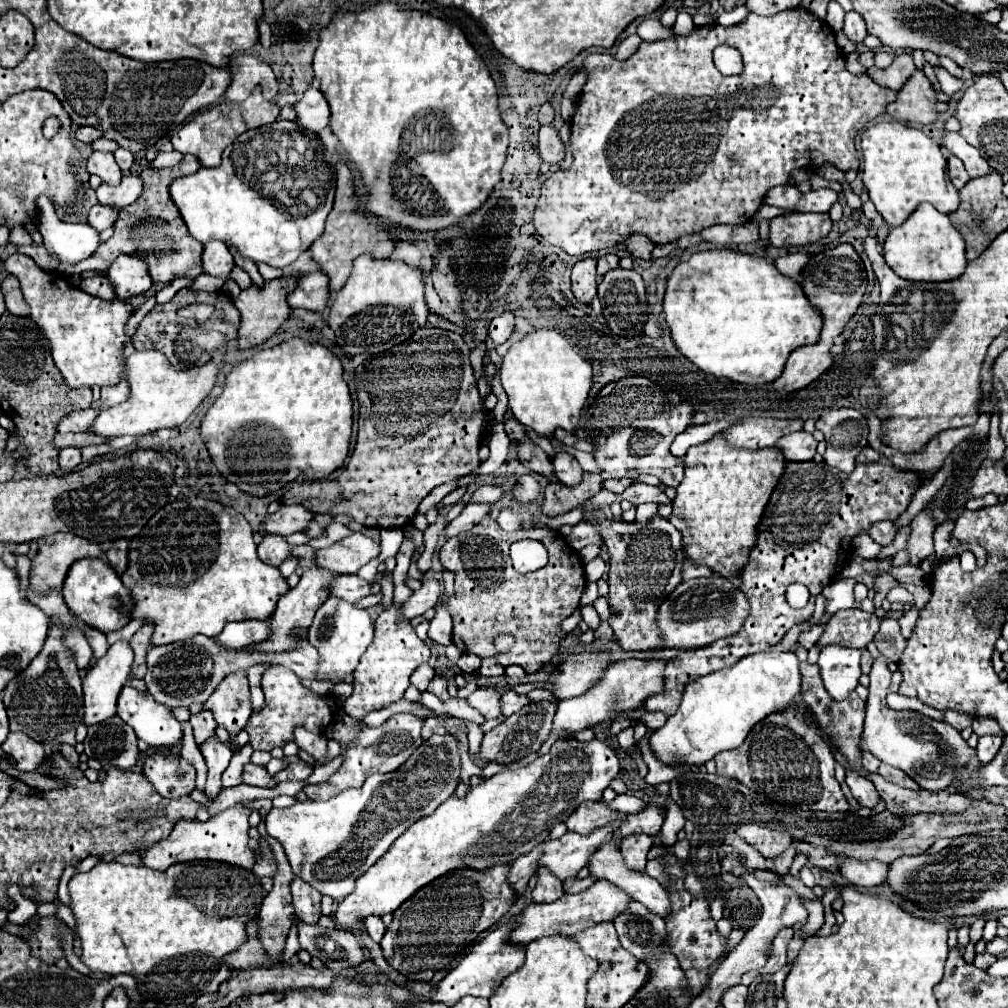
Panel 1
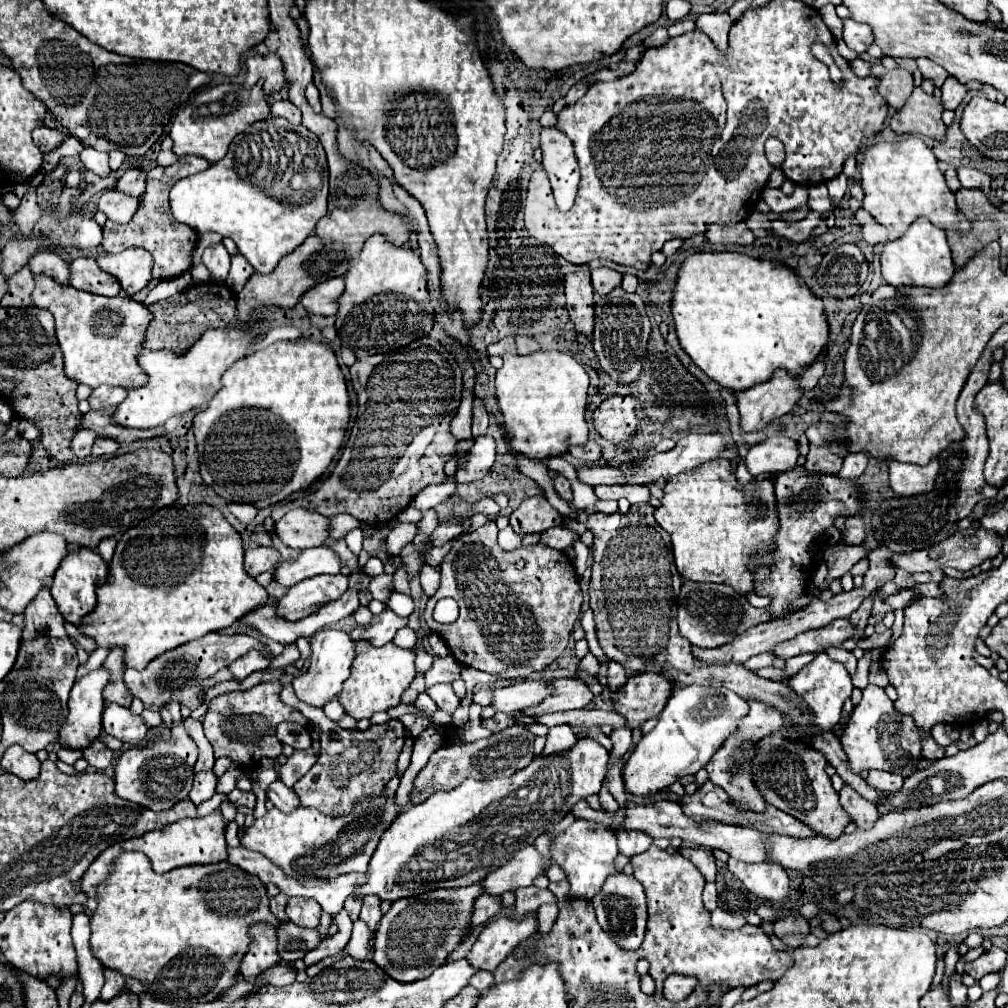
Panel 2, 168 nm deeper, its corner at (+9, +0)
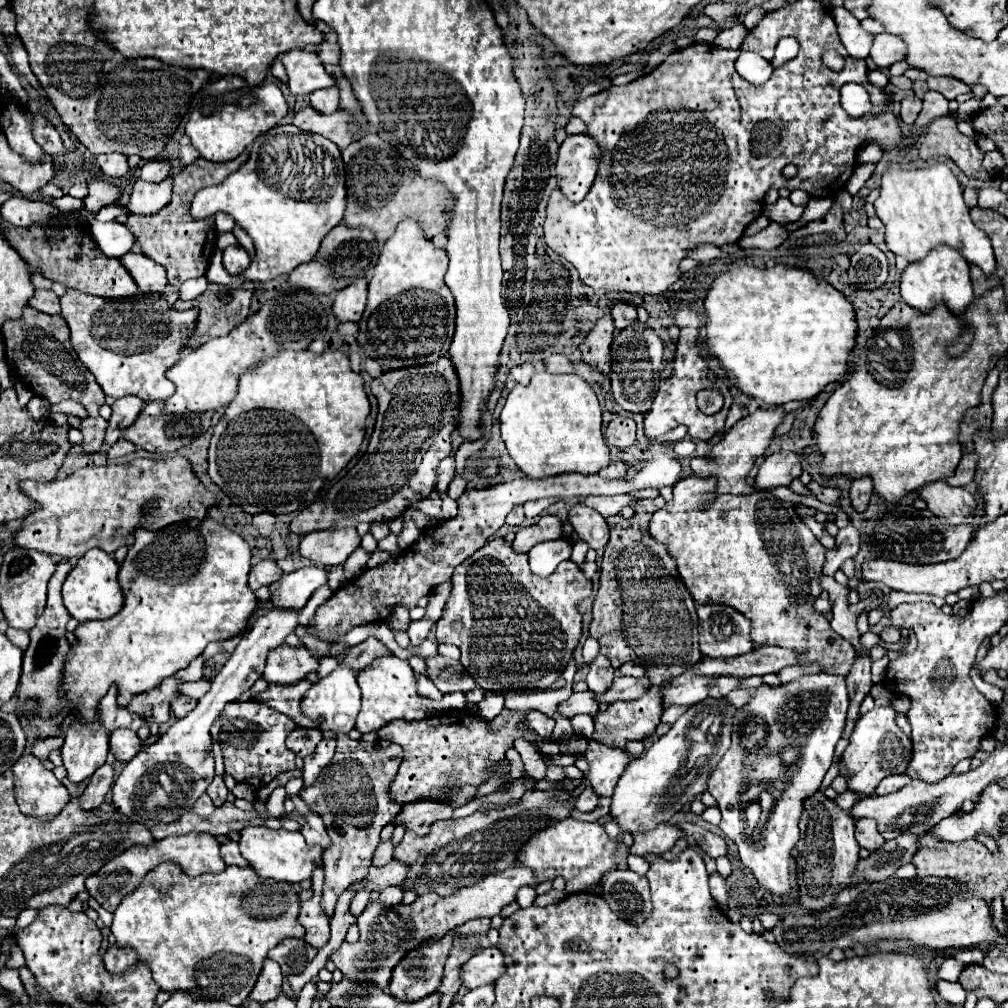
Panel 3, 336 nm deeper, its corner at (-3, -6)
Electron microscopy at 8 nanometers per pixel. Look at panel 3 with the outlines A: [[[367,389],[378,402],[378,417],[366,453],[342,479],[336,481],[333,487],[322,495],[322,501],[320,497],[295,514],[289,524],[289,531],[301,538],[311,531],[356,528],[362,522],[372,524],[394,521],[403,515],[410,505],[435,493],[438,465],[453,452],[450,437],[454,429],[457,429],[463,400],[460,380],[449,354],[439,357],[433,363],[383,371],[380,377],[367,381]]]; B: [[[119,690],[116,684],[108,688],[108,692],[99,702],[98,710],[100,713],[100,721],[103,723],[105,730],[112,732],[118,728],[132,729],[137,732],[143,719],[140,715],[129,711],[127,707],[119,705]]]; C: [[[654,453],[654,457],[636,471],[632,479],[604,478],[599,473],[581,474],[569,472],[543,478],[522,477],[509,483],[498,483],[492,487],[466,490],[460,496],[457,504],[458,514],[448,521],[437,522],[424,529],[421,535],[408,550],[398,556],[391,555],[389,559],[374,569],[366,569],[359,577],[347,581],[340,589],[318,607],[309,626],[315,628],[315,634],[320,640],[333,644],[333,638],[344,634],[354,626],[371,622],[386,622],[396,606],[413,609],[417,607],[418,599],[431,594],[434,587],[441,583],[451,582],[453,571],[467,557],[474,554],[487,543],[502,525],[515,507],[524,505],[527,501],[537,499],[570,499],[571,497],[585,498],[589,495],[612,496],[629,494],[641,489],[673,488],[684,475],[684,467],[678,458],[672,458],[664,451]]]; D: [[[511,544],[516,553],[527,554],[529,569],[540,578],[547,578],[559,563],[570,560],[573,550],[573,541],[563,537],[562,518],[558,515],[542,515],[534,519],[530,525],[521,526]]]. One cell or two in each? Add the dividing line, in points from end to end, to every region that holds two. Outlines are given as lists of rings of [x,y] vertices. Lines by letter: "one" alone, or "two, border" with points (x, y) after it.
A: one
B: one
C: one
D: two, border (562, 537), (538, 542), (526, 553)

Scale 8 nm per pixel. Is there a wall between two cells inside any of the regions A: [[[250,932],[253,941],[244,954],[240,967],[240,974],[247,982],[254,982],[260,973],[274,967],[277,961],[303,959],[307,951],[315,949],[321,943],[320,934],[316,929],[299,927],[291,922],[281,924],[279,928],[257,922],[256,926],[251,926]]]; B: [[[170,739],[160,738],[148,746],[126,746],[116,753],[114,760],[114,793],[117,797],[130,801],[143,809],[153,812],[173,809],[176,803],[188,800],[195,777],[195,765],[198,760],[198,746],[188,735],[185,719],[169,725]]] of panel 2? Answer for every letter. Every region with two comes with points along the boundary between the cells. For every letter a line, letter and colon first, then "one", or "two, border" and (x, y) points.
A: two, border (277, 928), (276, 951), (281, 959)
B: one

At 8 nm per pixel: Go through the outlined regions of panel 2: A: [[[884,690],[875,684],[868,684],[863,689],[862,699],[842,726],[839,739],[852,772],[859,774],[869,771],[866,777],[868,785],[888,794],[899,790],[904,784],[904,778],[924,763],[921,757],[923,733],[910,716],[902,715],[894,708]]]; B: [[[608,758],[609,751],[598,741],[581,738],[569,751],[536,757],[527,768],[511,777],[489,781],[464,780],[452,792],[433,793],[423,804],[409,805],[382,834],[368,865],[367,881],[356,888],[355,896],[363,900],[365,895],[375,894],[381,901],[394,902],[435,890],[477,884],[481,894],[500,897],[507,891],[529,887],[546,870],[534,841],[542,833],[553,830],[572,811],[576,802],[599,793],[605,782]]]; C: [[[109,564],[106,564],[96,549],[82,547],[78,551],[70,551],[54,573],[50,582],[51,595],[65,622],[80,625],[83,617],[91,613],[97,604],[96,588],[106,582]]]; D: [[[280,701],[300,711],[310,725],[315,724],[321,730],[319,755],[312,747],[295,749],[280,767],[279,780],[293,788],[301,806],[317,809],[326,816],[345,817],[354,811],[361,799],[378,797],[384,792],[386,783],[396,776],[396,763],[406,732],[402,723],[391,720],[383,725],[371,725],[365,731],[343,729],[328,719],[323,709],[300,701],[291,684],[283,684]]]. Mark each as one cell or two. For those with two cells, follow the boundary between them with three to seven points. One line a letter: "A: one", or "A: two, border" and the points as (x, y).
A: two, border (869, 772), (873, 769), (887, 770), (889, 772), (896, 772), (903, 778)
B: two, border (533, 845), (527, 844), (509, 860), (493, 869), (476, 883)
C: one
D: two, border (319, 755), (312, 766), (293, 787)

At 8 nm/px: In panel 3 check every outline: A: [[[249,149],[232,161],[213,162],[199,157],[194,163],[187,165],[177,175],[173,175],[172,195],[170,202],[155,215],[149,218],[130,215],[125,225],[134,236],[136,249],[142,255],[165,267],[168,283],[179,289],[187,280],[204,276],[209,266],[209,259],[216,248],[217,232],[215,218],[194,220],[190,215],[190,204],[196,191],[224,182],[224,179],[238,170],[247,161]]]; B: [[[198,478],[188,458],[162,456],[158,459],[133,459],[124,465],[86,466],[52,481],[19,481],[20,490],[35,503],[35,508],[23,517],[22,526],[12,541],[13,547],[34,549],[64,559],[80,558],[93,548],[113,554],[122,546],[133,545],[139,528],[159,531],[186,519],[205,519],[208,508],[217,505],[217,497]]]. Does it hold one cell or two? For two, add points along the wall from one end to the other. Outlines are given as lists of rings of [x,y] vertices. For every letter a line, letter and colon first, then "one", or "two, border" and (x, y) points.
A: one
B: one

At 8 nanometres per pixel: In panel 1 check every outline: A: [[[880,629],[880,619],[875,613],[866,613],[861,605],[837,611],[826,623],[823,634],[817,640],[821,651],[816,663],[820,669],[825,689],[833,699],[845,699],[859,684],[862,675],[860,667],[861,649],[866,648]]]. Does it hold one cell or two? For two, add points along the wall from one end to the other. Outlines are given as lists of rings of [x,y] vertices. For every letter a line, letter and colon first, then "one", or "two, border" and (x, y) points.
A: two, border (822, 647), (830, 643), (838, 643), (860, 649)

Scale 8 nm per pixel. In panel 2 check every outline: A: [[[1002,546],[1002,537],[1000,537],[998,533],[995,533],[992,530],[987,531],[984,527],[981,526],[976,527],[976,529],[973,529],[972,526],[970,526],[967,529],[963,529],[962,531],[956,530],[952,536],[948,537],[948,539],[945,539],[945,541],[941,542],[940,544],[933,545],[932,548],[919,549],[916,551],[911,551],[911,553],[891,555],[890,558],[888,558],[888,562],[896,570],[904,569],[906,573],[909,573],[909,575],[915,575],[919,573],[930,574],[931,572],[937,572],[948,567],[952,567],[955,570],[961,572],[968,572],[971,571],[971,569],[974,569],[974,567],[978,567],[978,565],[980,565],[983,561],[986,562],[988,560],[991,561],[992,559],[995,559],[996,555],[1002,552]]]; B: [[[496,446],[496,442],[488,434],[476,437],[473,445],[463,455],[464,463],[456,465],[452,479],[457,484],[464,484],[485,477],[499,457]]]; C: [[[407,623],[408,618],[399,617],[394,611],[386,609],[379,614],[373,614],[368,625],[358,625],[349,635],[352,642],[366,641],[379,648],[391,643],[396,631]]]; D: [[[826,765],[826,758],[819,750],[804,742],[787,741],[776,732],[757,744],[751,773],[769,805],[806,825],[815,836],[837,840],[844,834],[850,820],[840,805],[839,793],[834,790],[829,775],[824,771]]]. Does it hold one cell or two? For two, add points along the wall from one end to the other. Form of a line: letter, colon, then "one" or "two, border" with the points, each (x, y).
A: one
B: one
C: one
D: one

